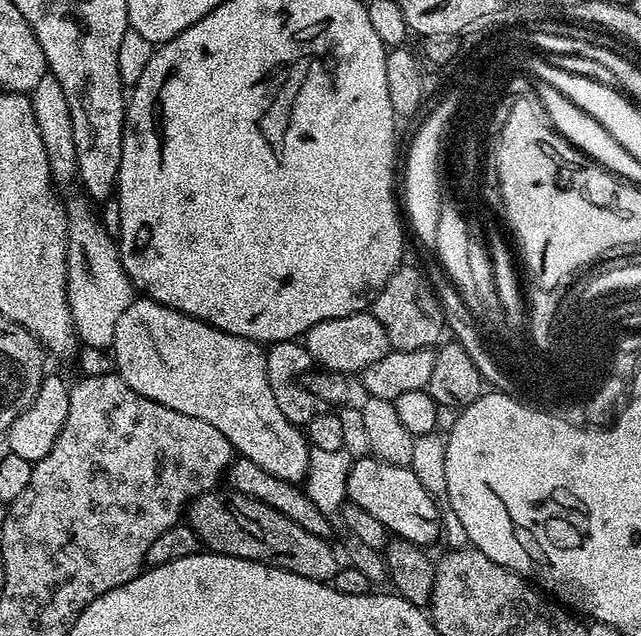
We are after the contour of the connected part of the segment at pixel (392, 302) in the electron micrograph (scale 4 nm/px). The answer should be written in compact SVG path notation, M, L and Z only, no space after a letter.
M419 267L397 268L395 274L382 286L370 305L372 316L386 330L388 347L392 350L422 350L441 343L446 327L439 298L436 297L425 273Z

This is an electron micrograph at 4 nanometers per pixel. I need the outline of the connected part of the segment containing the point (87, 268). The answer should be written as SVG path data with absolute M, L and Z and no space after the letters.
M77 194L72 201L67 201L68 213L68 249L66 250L66 262L68 263L68 309L72 315L75 335L79 343L84 346L101 349L111 349L114 338L114 326L126 306L130 306L134 299L132 279L126 274L126 270L120 261L120 250L117 241L96 221L92 213L93 205L83 195Z

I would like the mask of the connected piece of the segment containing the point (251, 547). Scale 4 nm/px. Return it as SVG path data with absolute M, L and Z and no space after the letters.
M213 490L197 496L186 509L186 523L198 534L201 545L209 552L217 552L220 556L233 556L243 560L253 560L271 568L281 568L290 574L298 574L302 578L310 578L321 582L330 582L334 574L342 567L342 560L336 557L329 541L318 534L310 534L310 530L302 530L298 522L290 522L286 514L266 506L260 500L242 495L241 492Z

